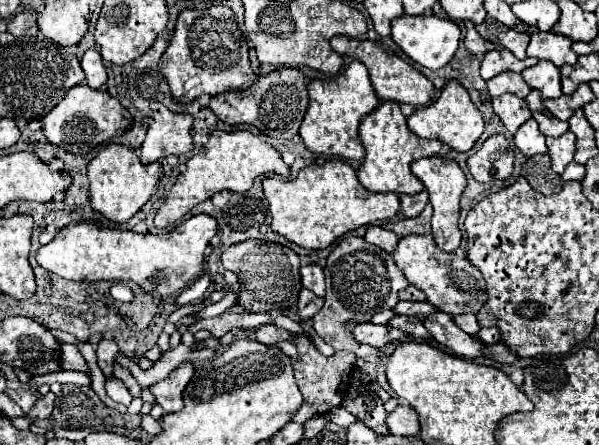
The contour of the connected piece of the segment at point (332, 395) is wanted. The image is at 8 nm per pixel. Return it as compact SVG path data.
M302 334L296 336L294 344L298 348L300 360L292 360L292 366L294 366L296 380L298 380L298 388L300 388L300 392L304 396L304 404L298 410L298 414L294 416L294 422L306 424L312 416L316 416L316 414L328 414L332 408L336 408L336 406L340 406L344 402L348 380L352 376L352 368L354 368L356 356L350 354L350 352L336 352L334 356L328 358L322 352L318 352L312 346L312 342L306 336L302 336Z

